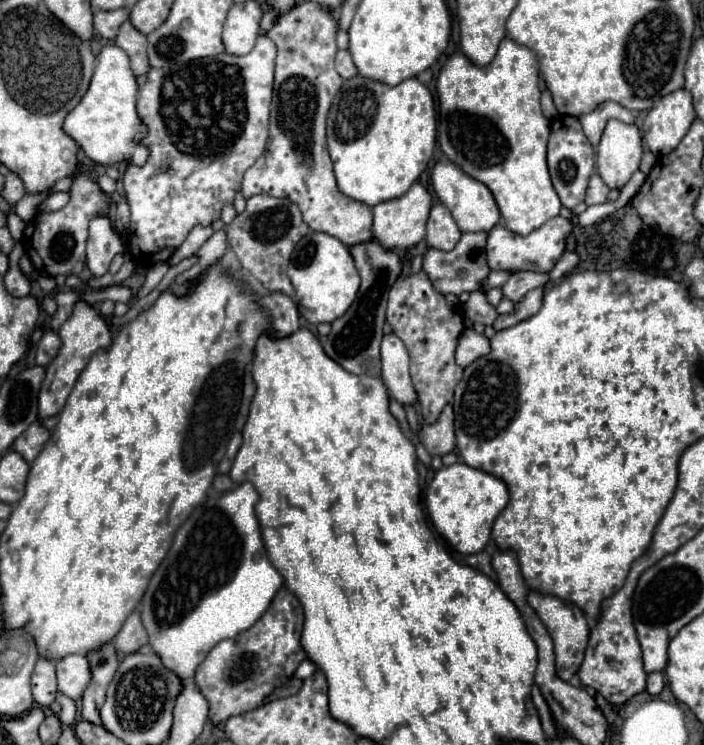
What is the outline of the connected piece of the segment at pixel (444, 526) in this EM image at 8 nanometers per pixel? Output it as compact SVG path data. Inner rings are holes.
M463 462L441 468L427 488L427 512L435 530L461 554L475 554L485 548L491 538L493 522L507 506L507 500L509 492L503 480Z

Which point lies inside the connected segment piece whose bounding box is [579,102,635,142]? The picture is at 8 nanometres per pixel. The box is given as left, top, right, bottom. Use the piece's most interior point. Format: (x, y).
(593, 123)

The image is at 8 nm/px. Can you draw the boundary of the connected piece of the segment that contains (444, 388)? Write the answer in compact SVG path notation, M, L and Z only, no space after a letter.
M403 262L403 272L389 292L387 322L393 332L403 340L411 358L411 378L419 396L419 406L425 422L435 422L443 406L451 402L453 390L463 376L463 368L455 362L455 348L463 330L463 316L449 308L445 296L435 292L425 272L409 274L409 262Z

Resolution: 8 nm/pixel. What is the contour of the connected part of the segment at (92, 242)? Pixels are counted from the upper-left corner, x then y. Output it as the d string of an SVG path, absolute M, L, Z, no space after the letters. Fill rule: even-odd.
M93 218L89 226L87 268L93 276L103 276L115 254L123 252L123 240L113 230L109 218Z

